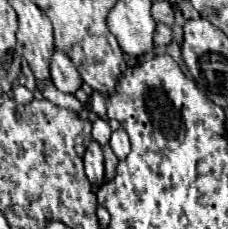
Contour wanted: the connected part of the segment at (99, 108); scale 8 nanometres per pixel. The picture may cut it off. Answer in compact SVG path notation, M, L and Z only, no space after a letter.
M92 93L92 111L100 117L100 119L104 119L104 121L108 121L108 117L106 117L106 103L104 103L104 97L100 95L100 93Z

